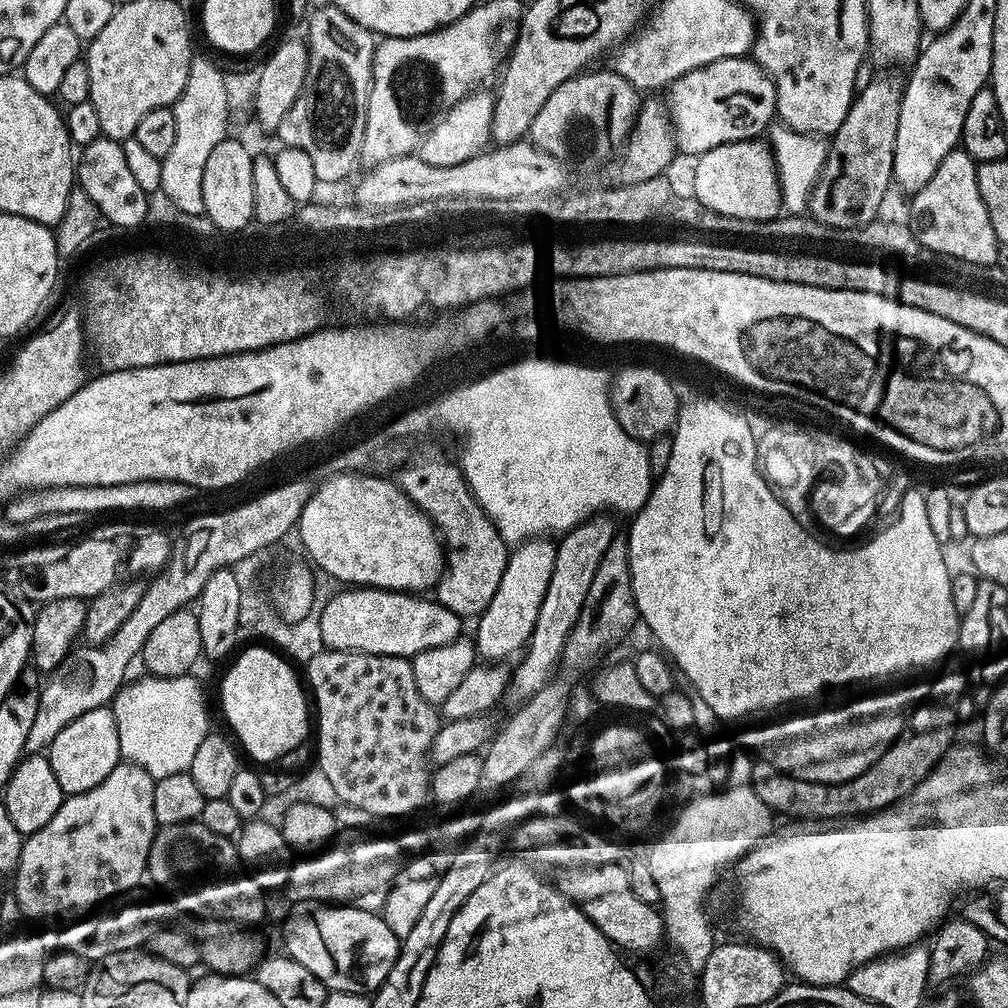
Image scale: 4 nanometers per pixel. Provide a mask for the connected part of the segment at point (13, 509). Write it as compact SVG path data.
M139 480L118 486L62 486L61 488L45 488L21 495L13 499L8 508L8 516L16 524L24 524L27 520L36 520L39 516L88 516L91 512L140 512L145 508L148 512L168 512L171 508L180 508L198 496L198 489L186 482L173 480Z

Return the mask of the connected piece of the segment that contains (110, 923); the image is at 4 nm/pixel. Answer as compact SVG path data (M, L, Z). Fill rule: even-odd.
M124 898L119 902L121 904L113 903L113 908L105 907L103 910L93 911L91 914L81 915L79 918L73 919L71 922L65 923L64 928L56 936L55 947L62 952L69 952L70 954L78 954L78 958L87 960L89 962L95 962L106 958L110 954L118 954L119 952L131 952L139 949L141 946L147 945L147 942L153 934L155 934L157 928L167 925L168 920L174 913L174 908L167 899L159 898L160 900L128 900L132 898Z

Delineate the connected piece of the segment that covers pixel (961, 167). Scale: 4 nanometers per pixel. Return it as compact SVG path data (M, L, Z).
M956 147L946 158L942 158L942 163L938 165L938 170L934 170L934 178L922 186L911 197L912 200L912 220L910 227L917 238L921 249L929 248L932 252L937 252L937 257L943 258L946 255L953 255L954 258L964 259L966 264L983 264L992 266L997 263L1000 254L1000 244L996 241L994 226L990 226L990 214L986 214L986 205L982 202L982 194L978 194L978 174L976 173L977 161L973 160L969 152L963 147Z

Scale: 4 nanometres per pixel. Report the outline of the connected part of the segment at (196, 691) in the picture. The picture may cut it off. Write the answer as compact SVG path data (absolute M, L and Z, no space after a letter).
M144 674L141 680L133 679L125 683L112 699L110 707L116 715L121 757L129 764L142 766L142 770L146 770L146 774L150 774L155 781L170 778L170 774L189 771L198 745L209 734L204 688L194 677L192 674Z

